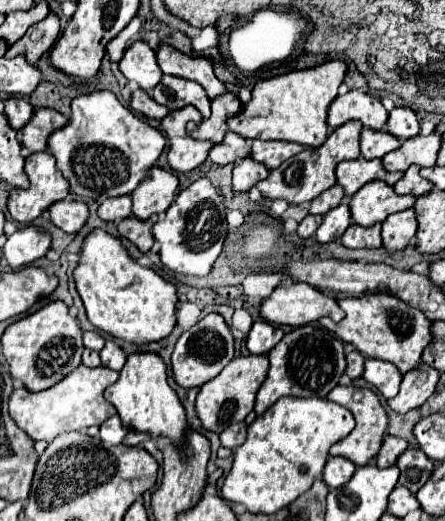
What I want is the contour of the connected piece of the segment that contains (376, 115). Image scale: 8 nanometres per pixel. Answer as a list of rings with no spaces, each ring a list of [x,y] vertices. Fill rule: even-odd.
[[[352,89],[344,95],[338,95],[330,103],[328,125],[340,127],[350,119],[358,119],[364,127],[370,129],[382,129],[388,119],[388,111],[380,103],[380,99],[374,99],[372,95],[362,93],[358,89]]]

